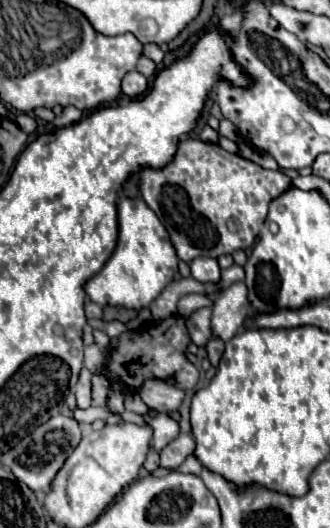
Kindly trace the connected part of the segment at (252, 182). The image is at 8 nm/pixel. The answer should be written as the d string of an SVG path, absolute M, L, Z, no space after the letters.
M192 137L180 139L174 159L162 169L140 169L140 195L164 223L178 257L186 263L190 263L194 257L220 257L224 253L252 247L256 237L260 235L262 223L266 221L270 201L282 195L290 185L290 177L280 171L264 169L236 153L224 151L218 143L204 143Z

